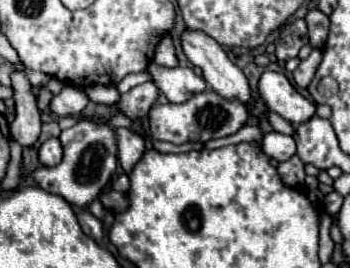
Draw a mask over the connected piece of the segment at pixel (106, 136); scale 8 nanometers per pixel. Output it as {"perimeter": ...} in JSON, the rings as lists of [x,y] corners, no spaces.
{"perimeter":[[[79,121],[77,125],[61,131],[59,141],[61,141],[63,151],[65,151],[63,161],[57,167],[37,169],[33,173],[35,181],[41,189],[55,193],[55,195],[61,195],[69,203],[83,207],[101,193],[101,189],[109,183],[109,179],[115,173],[117,133],[109,125],[99,125],[93,121]]]}

